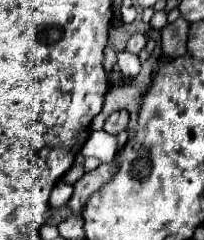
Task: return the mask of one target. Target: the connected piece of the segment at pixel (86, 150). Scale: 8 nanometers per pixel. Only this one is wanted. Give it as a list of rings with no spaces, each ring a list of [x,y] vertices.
[[[91,131],[87,143],[81,149],[81,155],[85,159],[95,157],[101,163],[111,163],[115,159],[115,153],[117,153],[117,141],[113,135],[105,131]]]

